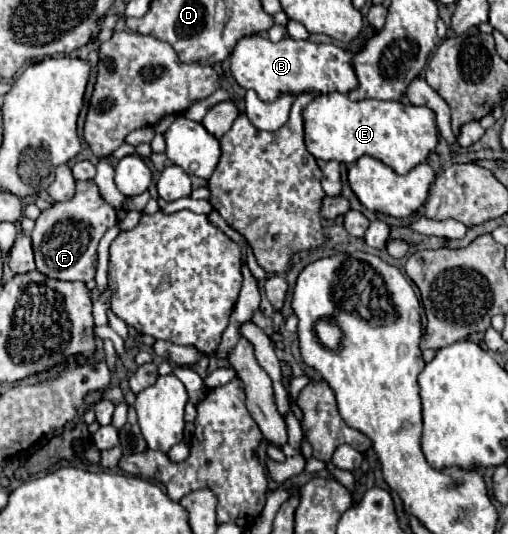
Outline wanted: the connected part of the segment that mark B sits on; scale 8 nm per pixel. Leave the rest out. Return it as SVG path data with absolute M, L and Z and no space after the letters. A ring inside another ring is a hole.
M245 36L239 38L229 56L229 68L237 84L245 90L255 90L263 102L273 102L279 94L301 94L301 92L319 92L327 94L333 90L349 92L357 88L357 76L351 66L353 54L333 46L317 44L305 40L283 38L281 42L271 42L263 36Z

